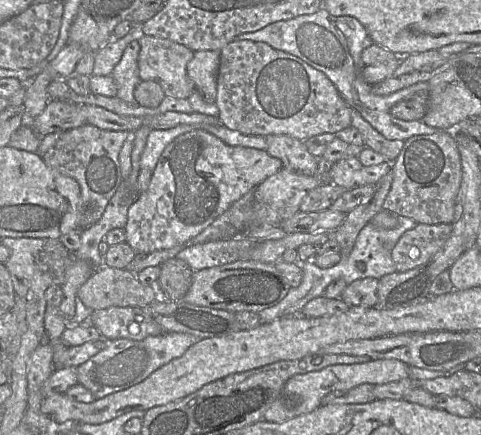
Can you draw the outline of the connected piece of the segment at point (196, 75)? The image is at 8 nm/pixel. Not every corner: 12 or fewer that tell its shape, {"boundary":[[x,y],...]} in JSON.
{"boundary":[[219,50],[194,51],[187,75],[206,102],[216,101]]}

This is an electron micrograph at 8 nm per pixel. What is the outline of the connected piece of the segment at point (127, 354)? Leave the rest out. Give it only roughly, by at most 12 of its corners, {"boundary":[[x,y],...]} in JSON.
{"boundary":[[202,339],[106,341],[77,367],[95,400],[142,382]]}

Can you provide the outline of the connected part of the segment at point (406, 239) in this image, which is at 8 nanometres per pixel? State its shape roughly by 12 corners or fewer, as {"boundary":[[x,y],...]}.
{"boundary":[[417,223],[392,249],[396,271],[426,264],[451,224]]}

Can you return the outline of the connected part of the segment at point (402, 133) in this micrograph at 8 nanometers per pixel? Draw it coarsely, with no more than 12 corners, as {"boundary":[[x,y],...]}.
{"boundary":[[315,13],[236,39],[267,43],[321,71],[386,139],[433,134],[396,103],[427,83],[377,95],[361,55],[373,43],[352,16]]}

